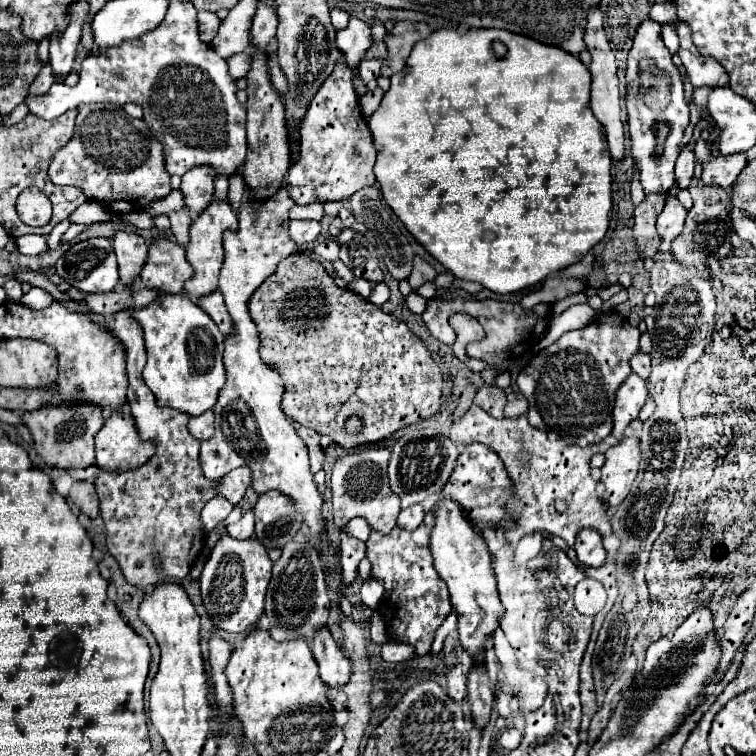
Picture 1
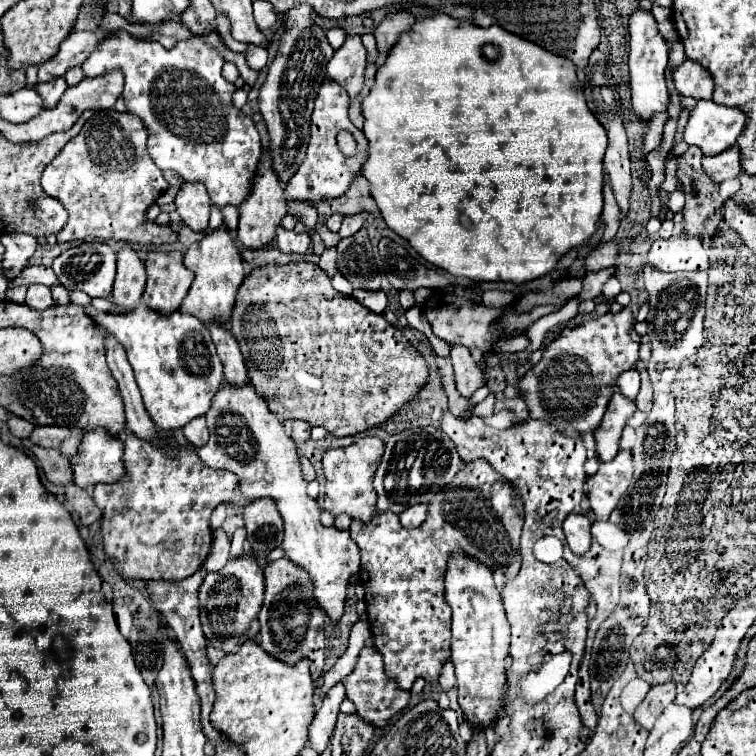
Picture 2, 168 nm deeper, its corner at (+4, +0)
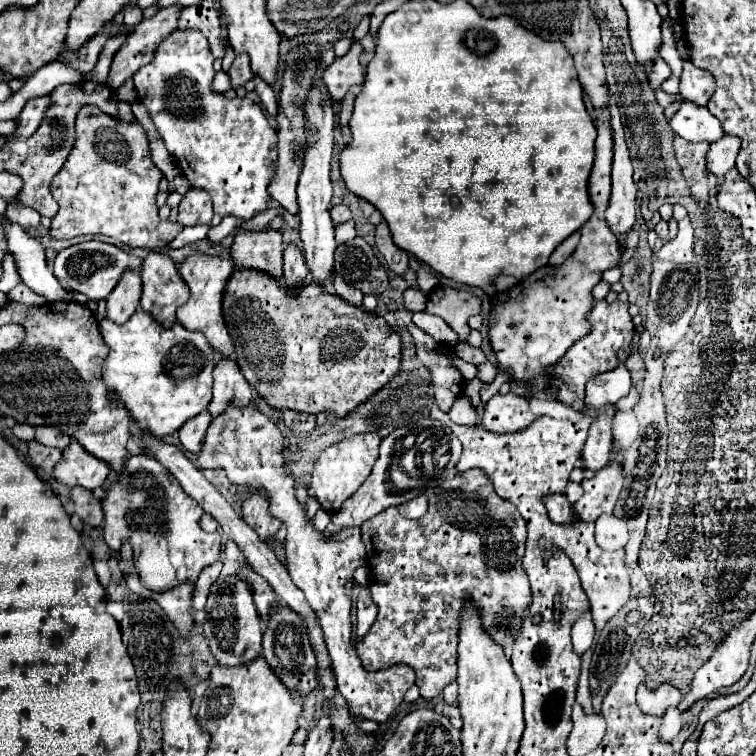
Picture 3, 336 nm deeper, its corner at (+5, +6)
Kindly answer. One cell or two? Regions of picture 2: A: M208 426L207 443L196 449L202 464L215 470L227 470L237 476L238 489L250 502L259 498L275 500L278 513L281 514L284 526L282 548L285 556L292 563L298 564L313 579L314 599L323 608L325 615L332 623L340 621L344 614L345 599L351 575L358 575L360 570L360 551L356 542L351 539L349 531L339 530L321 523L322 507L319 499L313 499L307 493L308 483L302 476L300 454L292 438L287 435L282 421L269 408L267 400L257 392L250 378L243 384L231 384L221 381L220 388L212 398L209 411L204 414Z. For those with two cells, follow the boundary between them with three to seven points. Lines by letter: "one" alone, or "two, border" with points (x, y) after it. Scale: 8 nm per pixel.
A: one

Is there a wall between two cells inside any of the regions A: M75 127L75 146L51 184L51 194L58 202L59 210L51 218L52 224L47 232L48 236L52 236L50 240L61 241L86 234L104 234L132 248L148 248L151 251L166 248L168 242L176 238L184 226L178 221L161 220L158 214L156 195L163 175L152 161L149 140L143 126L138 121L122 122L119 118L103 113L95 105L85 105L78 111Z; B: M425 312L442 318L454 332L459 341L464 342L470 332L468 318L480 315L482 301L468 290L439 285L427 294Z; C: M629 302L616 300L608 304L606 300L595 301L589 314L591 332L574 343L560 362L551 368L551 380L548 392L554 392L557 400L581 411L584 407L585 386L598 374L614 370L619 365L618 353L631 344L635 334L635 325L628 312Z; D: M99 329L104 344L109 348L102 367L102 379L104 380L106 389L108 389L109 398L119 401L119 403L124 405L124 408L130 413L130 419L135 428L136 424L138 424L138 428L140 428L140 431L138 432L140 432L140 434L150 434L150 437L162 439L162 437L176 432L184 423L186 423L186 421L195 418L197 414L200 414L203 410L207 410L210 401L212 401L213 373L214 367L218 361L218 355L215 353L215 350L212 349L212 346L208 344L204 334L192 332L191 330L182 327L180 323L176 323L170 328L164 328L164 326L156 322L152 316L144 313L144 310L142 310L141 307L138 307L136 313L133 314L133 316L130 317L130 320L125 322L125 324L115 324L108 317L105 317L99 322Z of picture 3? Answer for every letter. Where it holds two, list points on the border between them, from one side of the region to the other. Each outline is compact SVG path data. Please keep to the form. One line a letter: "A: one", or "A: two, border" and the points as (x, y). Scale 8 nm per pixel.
A: one
B: one
C: one
D: one

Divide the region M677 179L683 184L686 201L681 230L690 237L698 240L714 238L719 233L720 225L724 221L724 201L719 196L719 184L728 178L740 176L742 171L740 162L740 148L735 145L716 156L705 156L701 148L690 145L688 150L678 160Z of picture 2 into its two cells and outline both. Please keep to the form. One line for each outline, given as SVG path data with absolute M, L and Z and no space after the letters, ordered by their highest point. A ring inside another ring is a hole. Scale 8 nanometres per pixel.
M690 145L688 150L680 156L678 160L677 179L683 184L686 201L684 204L684 217L681 223L681 230L690 237L698 240L708 240L714 238L719 233L720 225L724 221L723 206L724 201L719 196L719 184L713 182L702 168L701 148Z
M735 145L725 152L721 152L721 154L716 154L716 156L704 155L702 157L702 168L705 174L717 184L721 184L723 180L728 178L740 176L743 173L740 162L740 148Z

